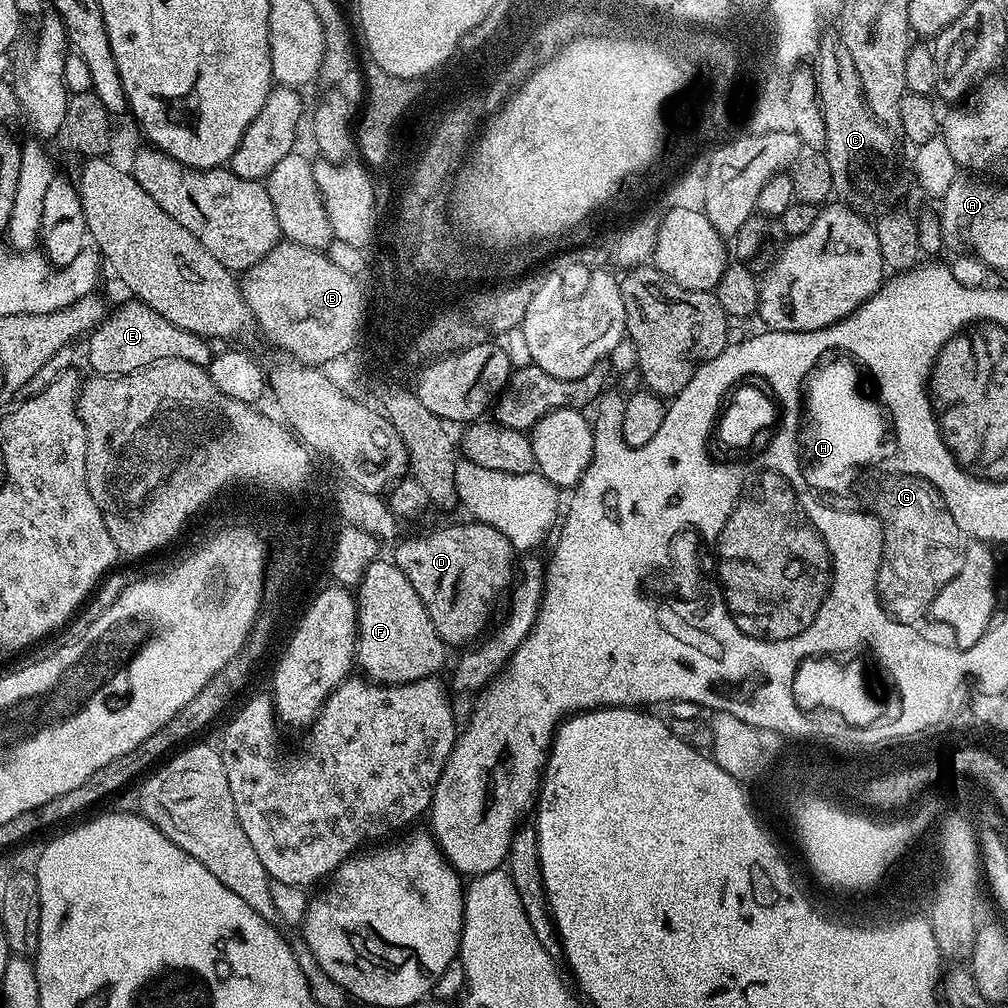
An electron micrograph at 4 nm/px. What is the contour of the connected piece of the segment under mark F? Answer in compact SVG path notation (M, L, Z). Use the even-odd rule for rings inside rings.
M377 558L372 561L358 579L358 587L355 589L354 595L356 598L356 654L354 660L358 668L364 671L361 673L363 673L367 679L378 684L409 684L414 680L426 680L437 675L436 671L444 664L444 651L446 651L445 642L442 637L439 636L438 631L435 630L434 624L430 620L430 614L427 613L422 598L418 596L418 591L414 590L414 586L411 585L410 580L398 565L388 558L386 558L386 560L384 560L384 558Z

